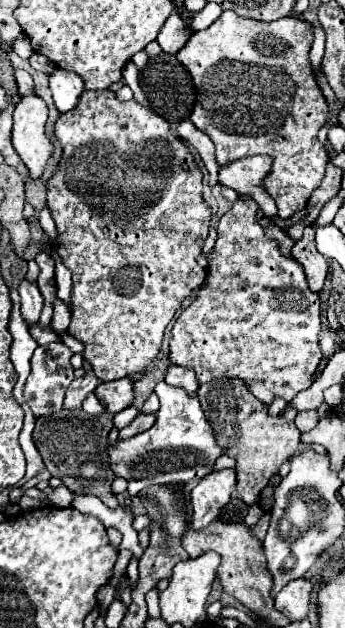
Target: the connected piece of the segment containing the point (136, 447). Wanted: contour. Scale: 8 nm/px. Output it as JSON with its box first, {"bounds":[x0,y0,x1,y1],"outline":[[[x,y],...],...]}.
{"bounds":[109,382,223,496],"outline":[[[159,382],[155,386],[155,394],[159,396],[159,402],[161,402],[161,408],[157,412],[157,422],[147,432],[141,432],[133,438],[127,438],[127,440],[117,440],[117,444],[113,448],[109,446],[111,470],[115,472],[115,476],[129,480],[127,492],[131,496],[141,492],[149,484],[173,484],[173,482],[201,480],[203,476],[213,472],[215,460],[223,454],[223,448],[217,446],[213,432],[211,432],[211,426],[203,416],[203,410],[199,406],[197,396],[189,398],[189,394],[185,394],[185,390],[181,390],[179,386],[169,386],[167,382]]]}

